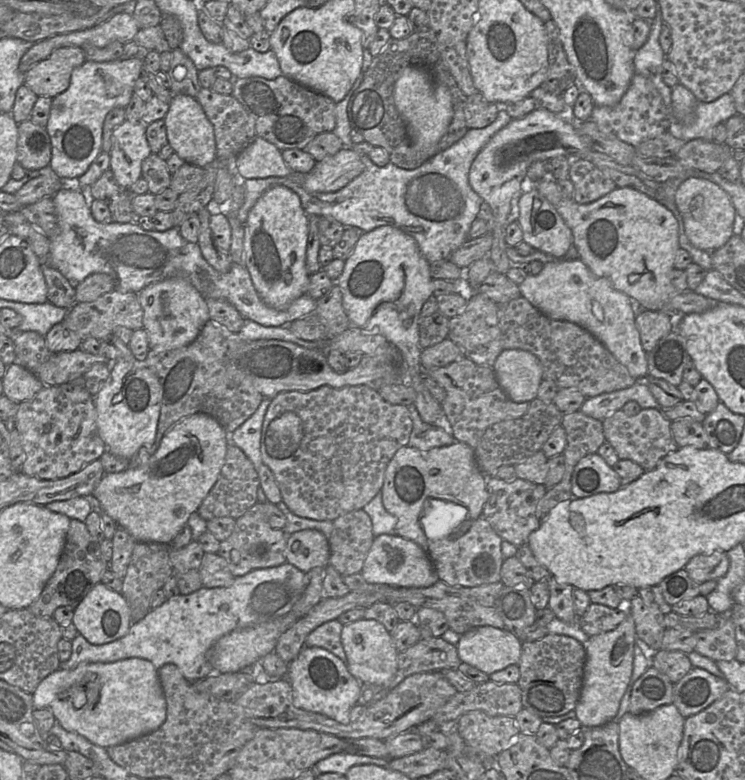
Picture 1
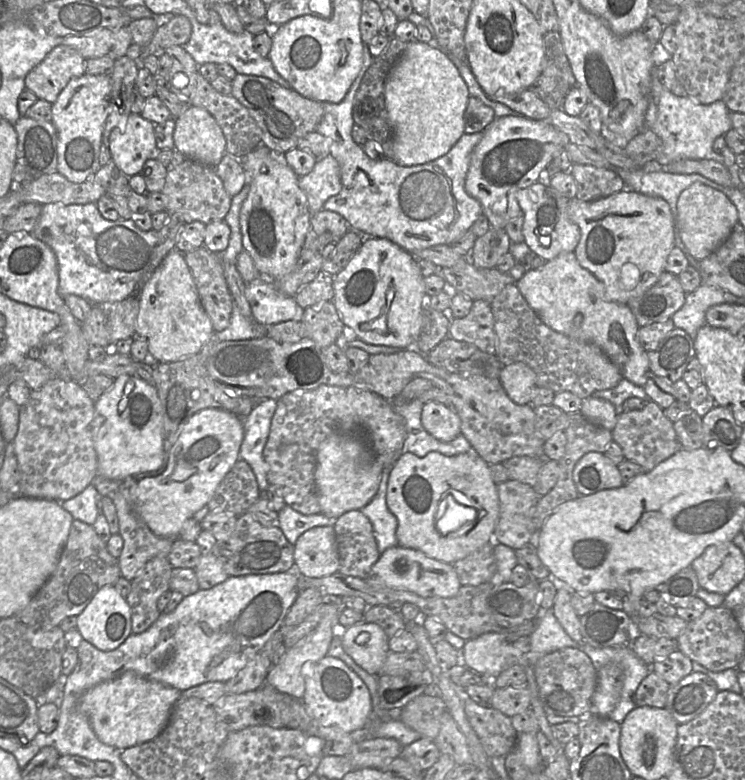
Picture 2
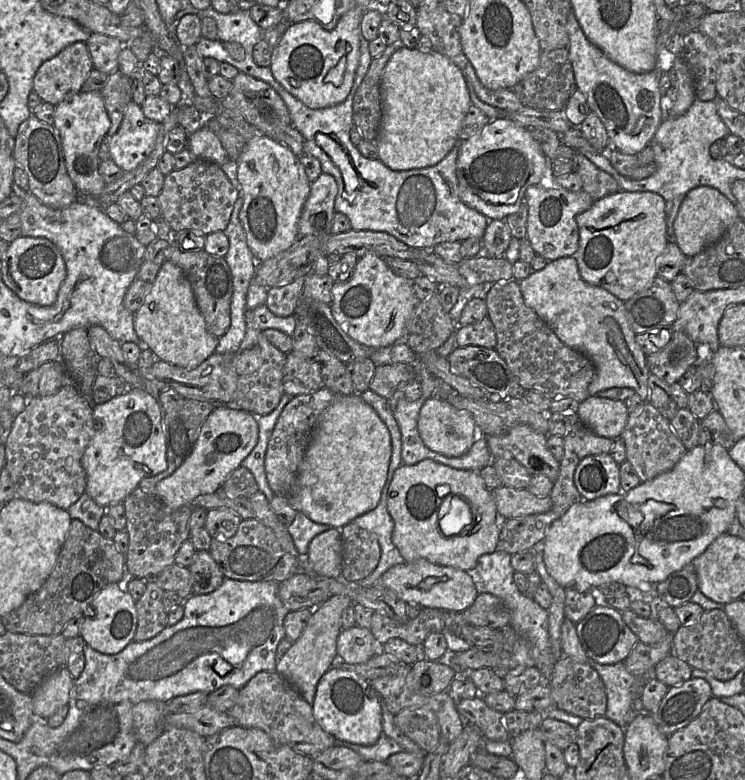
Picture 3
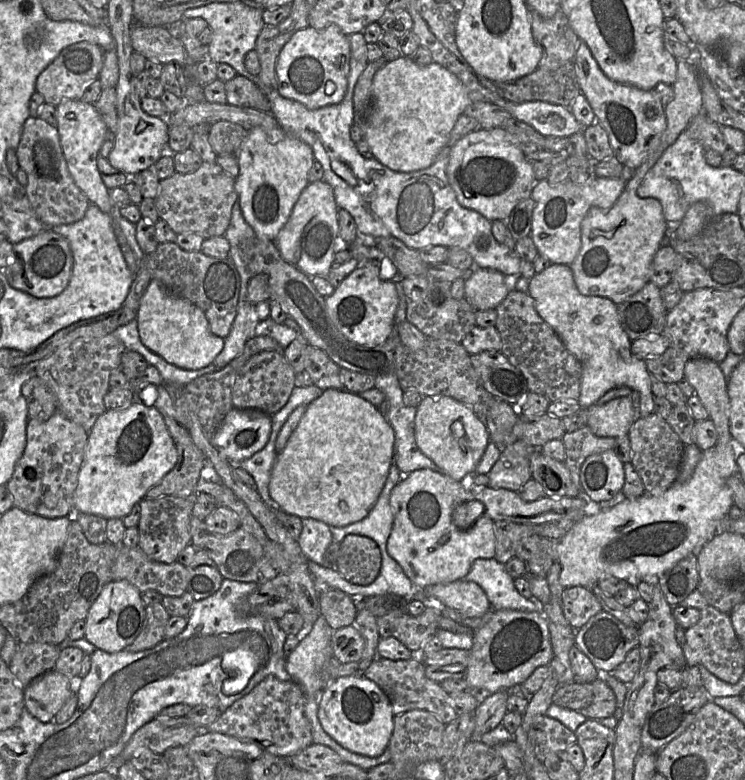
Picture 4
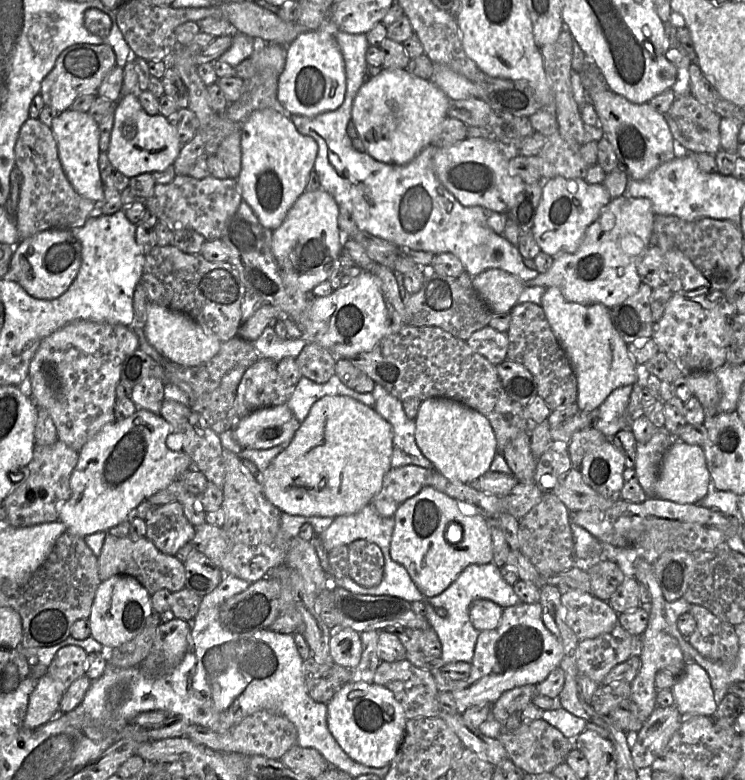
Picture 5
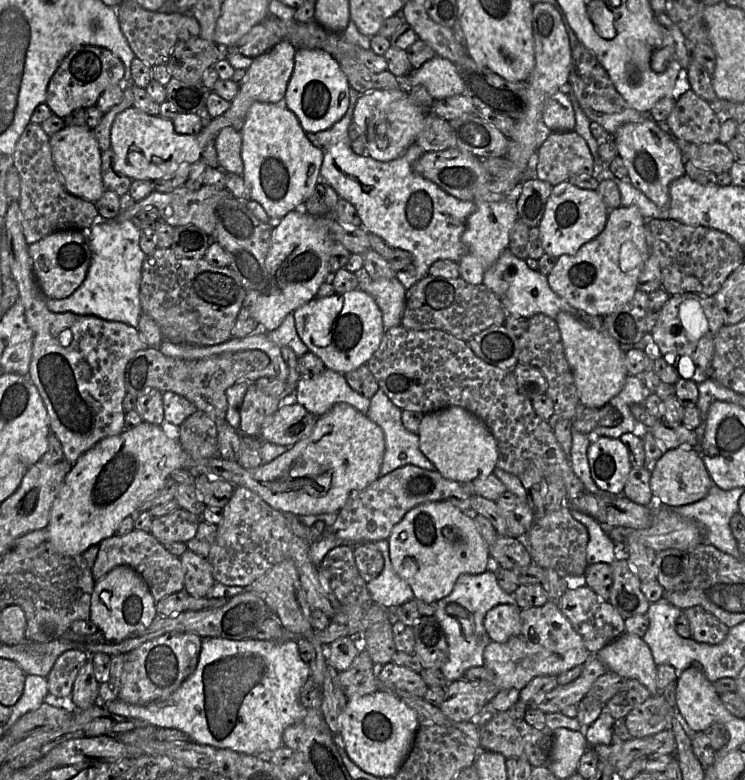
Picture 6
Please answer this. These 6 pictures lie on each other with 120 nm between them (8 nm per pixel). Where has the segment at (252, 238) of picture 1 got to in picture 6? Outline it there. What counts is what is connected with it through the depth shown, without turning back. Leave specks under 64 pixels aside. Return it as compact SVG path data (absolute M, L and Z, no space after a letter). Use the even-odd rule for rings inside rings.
M254 102L240 132L241 176L249 199L258 202L272 219L282 219L287 213L301 207L319 182L323 153L307 138L296 115L284 102Z

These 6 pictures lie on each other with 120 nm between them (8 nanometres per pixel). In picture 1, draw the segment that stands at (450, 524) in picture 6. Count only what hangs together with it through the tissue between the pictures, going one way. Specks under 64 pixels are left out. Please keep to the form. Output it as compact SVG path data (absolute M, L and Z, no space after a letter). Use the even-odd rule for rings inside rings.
M464 442L430 450L407 445L401 447L387 465L381 488L382 501L386 511L397 518L396 535L416 543L427 552L429 540L420 524L426 501L439 498L466 507L466 520L450 534L461 536L483 514L489 497L486 483L487 476L477 465L474 449Z

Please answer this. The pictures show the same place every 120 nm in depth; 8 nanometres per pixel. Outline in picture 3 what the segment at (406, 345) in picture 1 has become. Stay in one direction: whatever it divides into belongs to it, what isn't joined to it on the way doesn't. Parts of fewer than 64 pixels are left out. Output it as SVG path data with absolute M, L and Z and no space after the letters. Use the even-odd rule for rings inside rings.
M367 252L358 259L349 280L334 283L333 316L353 340L368 347L388 347L403 336L407 322L420 302L413 291L413 280L397 276L381 256ZM437 397L427 399L420 409L418 430L424 444L432 451L447 457L459 457L467 453L475 441L484 438L472 416Z

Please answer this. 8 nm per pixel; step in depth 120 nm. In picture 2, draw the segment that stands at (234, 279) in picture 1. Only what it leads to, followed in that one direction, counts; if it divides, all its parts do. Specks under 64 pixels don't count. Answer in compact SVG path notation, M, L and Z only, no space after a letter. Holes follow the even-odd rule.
M96 203L43 205L39 221L31 234L48 245L56 256L59 295L63 298L65 295L74 294L86 299L92 305L119 302L135 294L138 284L148 272L148 264L158 240L158 231L154 229L142 231L133 219L106 220L100 214ZM261 276L245 283L245 296L251 306L253 319L263 326L275 325L289 320L300 321L305 309L300 307L295 297L286 295L276 286L272 277Z

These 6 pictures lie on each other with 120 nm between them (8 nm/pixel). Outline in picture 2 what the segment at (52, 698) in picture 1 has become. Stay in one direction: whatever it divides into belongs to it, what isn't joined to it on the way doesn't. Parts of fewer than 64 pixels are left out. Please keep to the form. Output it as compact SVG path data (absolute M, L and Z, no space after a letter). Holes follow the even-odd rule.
M127 671L118 678L102 682L86 691L80 699L80 711L88 717L94 733L102 743L124 750L156 738L168 724L180 696L181 691L169 685Z

